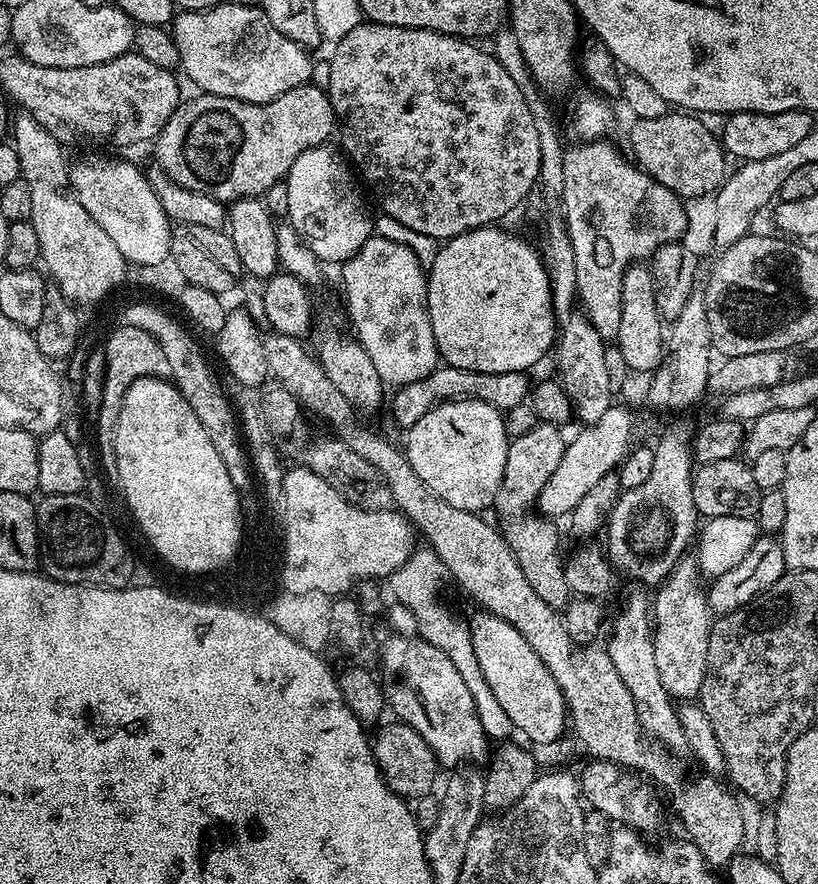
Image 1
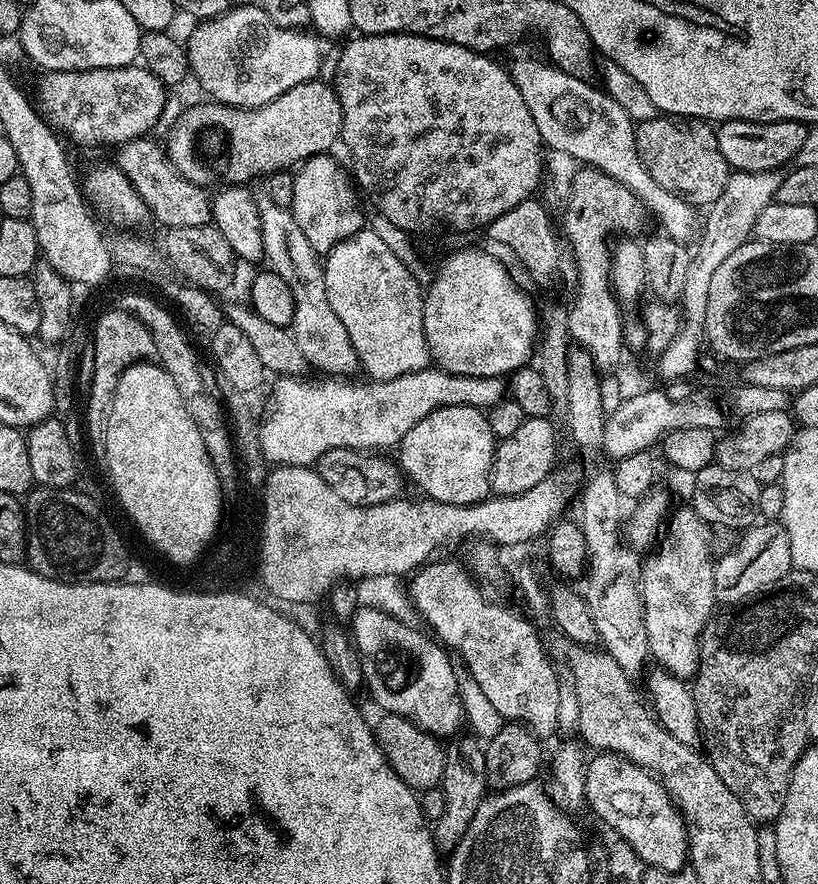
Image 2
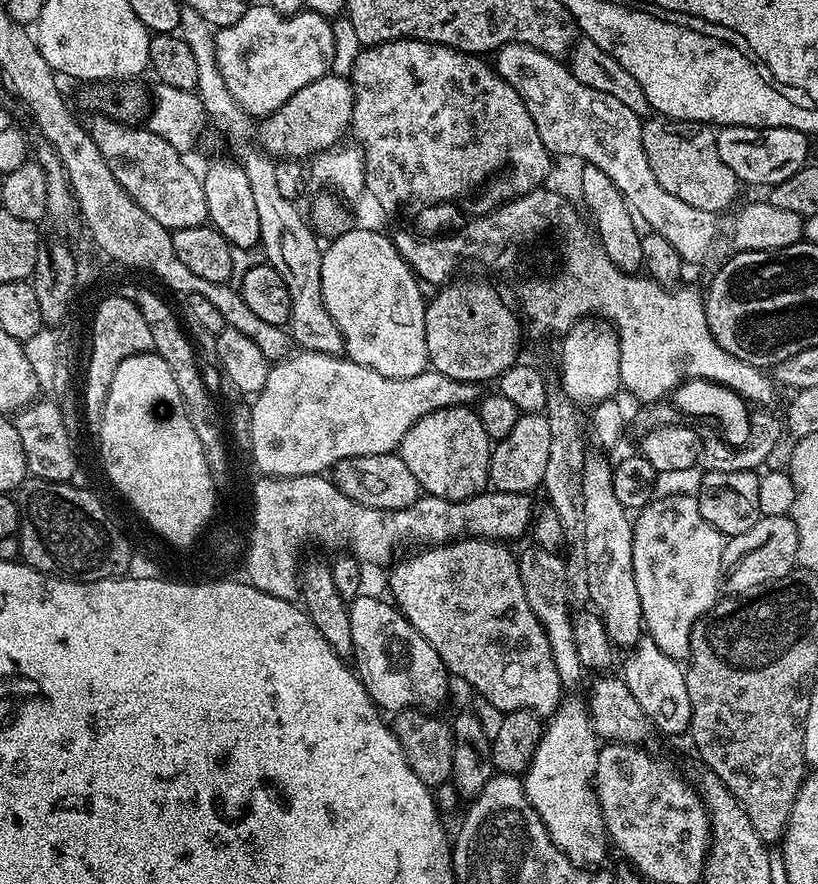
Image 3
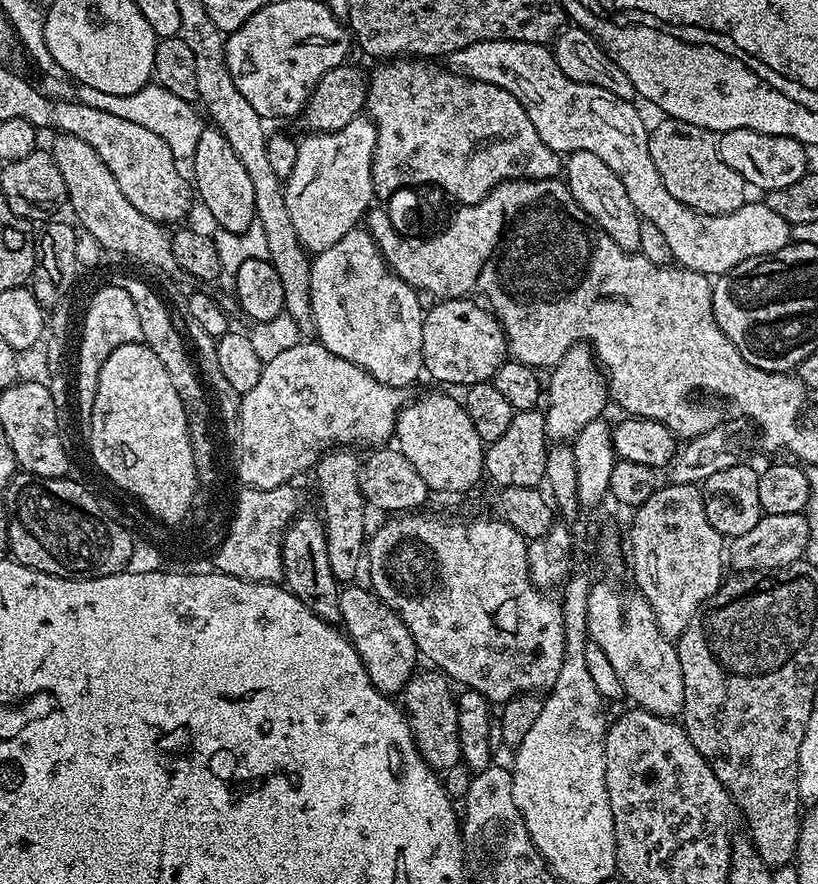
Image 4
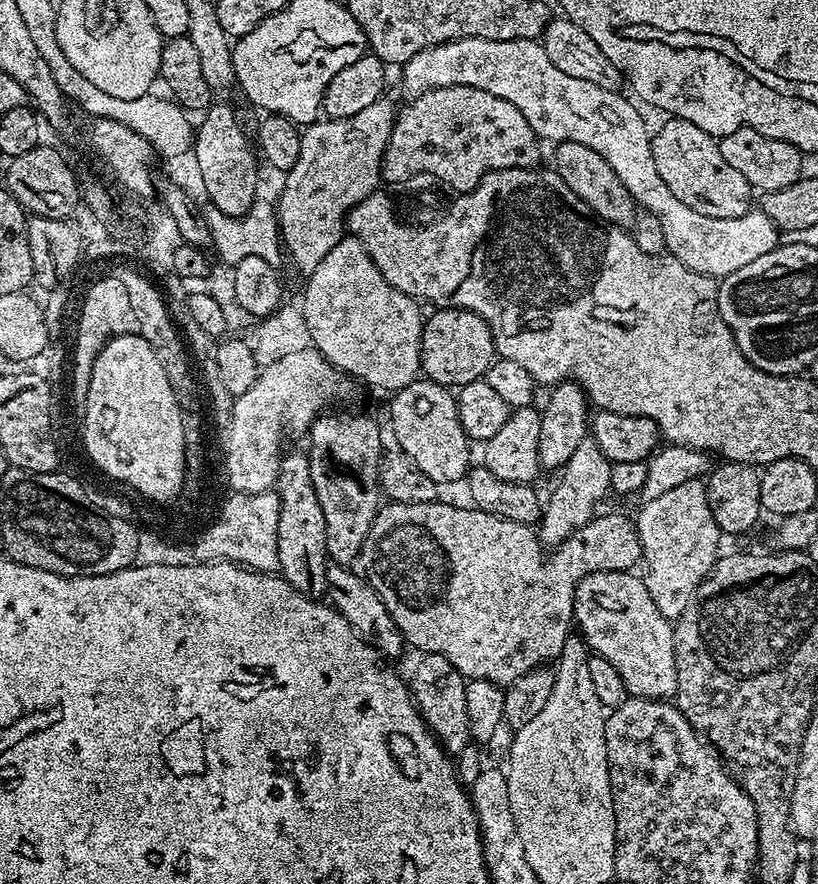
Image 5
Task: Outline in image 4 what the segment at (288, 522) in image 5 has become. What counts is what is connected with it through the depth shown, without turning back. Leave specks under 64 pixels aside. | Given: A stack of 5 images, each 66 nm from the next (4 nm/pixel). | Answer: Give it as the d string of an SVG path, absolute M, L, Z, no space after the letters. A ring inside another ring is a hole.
M303 512L293 516L292 523L284 532L284 541L280 544L284 567L283 583L306 607L314 610L318 618L322 618L327 624L339 625L342 584L334 578L334 570L330 570L330 557L326 555L324 522L317 513L315 516L312 512Z

